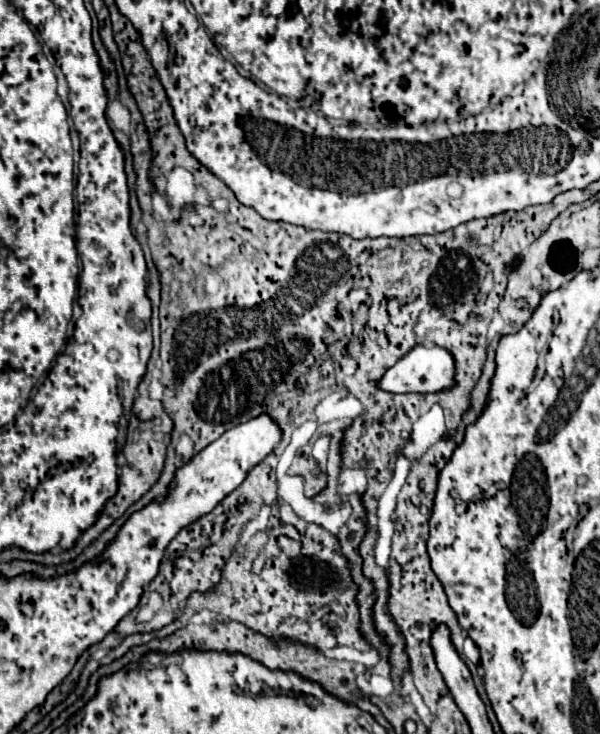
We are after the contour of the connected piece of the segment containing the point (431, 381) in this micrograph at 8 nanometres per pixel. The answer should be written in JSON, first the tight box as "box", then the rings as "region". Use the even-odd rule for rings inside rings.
{"box":[380,346,456,394],"region":[[[414,346],[404,358],[400,358],[382,378],[380,388],[396,394],[404,392],[442,392],[450,390],[456,384],[454,380],[454,356],[440,346]]]}

